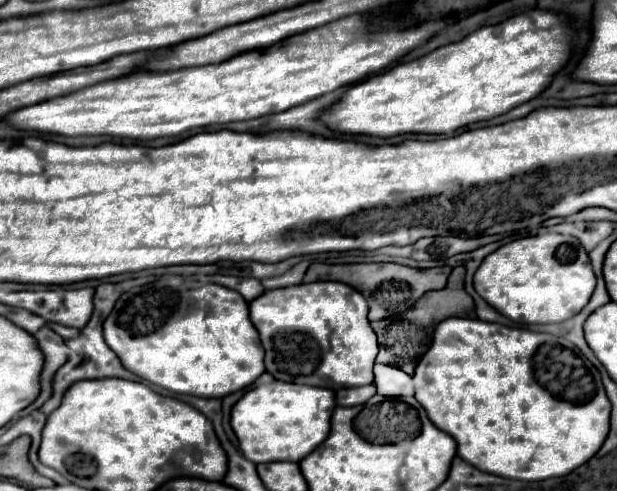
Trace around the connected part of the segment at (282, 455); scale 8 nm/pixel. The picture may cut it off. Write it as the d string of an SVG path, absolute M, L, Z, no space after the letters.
M271 381L267 385L259 385L247 391L231 411L231 427L239 439L239 449L253 463L269 463L269 461L295 461L307 457L331 429L331 415L335 403L335 391Z

